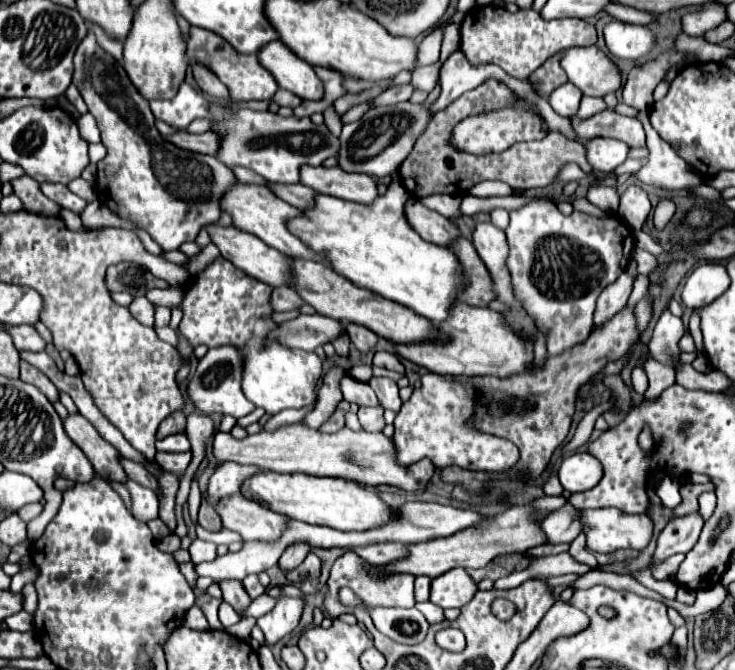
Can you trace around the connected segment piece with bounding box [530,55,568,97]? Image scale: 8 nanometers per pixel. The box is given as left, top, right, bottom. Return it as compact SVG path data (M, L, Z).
M554 55L542 67L538 67L538 71L534 71L530 75L530 81L536 83L536 87L540 91L540 97L548 97L554 87L558 87L558 85L568 81L564 71L560 69L558 61L560 61L560 55Z

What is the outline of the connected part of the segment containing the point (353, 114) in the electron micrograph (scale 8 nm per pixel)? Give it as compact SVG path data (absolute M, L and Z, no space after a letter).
M360 103L360 105L352 107L348 113L344 113L344 115L342 115L342 125L350 123L350 121L356 121L356 119L358 119L358 117L362 117L368 109L370 109L370 107L368 107L368 103Z

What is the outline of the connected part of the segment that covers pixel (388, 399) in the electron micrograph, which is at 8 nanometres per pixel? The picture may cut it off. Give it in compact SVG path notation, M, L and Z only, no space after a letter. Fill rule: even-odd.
M372 377L370 387L376 391L376 397L384 409L392 409L394 413L400 411L400 397L398 397L398 387L392 379L386 377Z

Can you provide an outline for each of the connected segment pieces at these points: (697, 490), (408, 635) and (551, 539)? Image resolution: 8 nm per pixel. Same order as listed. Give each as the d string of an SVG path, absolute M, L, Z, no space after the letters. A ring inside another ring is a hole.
M684 483L680 487L680 495L682 495L682 503L678 507L672 509L674 517L684 517L686 513L694 513L698 511L698 495L706 489L712 489L712 483L706 485L694 485L694 483Z
M372 607L368 611L376 629L380 629L380 633L384 633L396 643L404 643L404 645L422 643L430 627L424 615L414 607L412 609Z
M566 503L562 509L550 513L544 523L542 531L546 535L546 543L572 543L578 533L580 533L580 521L578 521L578 511Z

